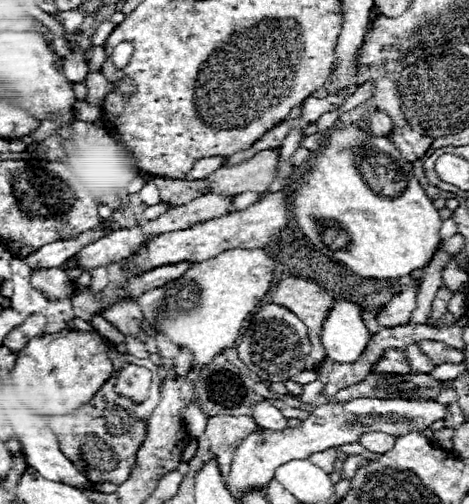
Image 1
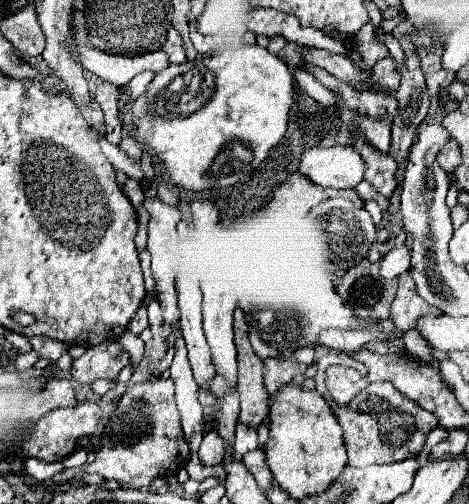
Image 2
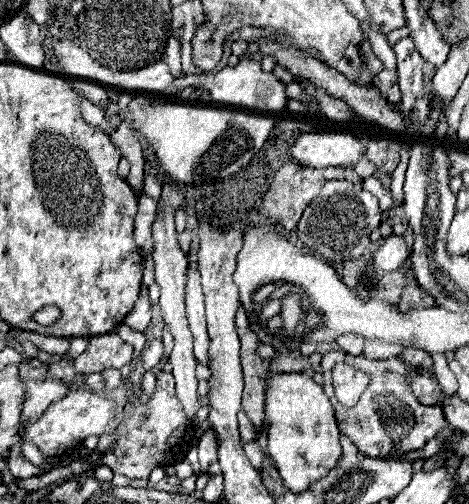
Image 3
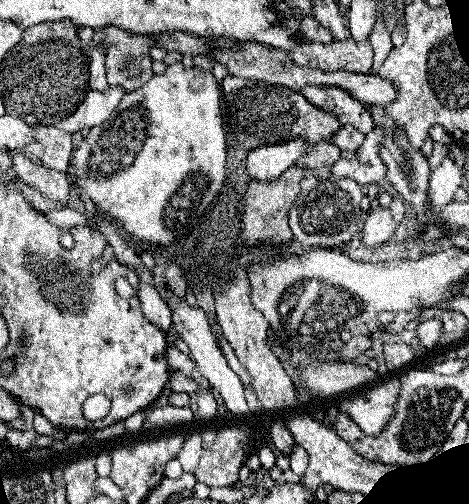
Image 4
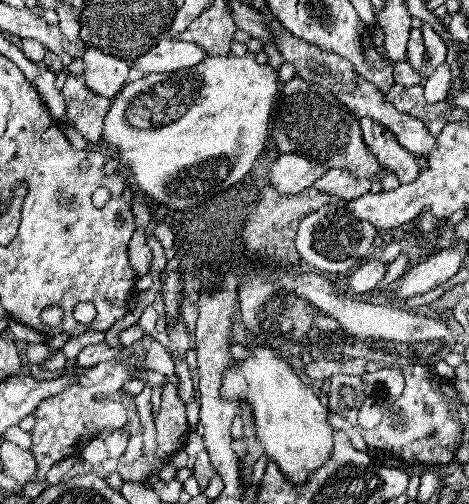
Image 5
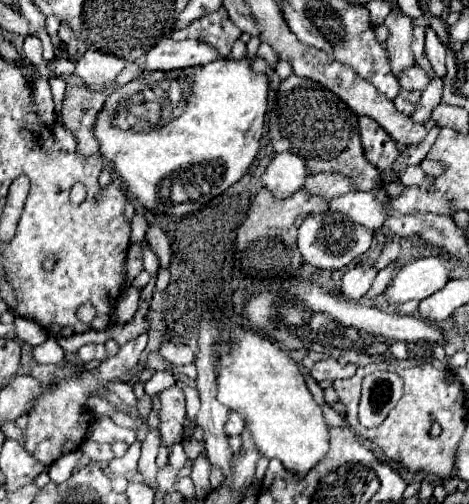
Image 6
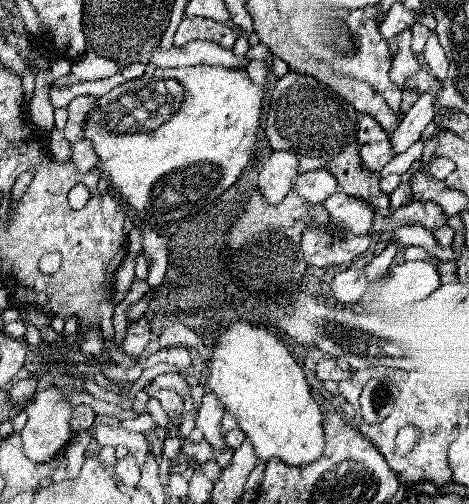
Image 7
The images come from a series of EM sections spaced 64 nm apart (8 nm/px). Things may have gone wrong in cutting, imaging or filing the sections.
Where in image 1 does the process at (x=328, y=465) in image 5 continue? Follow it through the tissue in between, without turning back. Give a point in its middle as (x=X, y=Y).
(x=41, y=447)

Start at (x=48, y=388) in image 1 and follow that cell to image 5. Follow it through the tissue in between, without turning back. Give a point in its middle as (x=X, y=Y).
(x=292, y=425)

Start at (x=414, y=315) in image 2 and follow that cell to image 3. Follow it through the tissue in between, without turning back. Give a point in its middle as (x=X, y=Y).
(x=413, y=296)

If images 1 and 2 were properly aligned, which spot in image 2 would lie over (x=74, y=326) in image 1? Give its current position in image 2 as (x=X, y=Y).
(x=268, y=425)

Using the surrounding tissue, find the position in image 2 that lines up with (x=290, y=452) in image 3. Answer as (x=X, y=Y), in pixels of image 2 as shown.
(x=289, y=459)

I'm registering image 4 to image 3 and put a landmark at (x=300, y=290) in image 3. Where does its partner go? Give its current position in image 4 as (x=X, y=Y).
(x=315, y=282)

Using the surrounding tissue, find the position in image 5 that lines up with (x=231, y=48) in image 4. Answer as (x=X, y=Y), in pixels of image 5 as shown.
(x=311, y=54)

